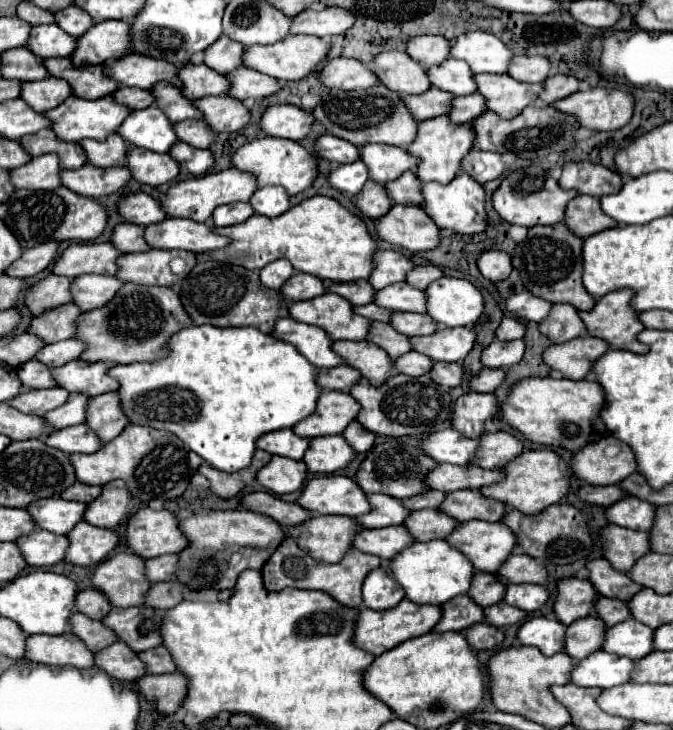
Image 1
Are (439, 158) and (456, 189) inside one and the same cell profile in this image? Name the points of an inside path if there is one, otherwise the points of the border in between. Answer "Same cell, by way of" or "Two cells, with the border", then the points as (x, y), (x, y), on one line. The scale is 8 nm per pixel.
Two cells, with the border (422, 183), (438, 182), (439, 184), (444, 185), (449, 184), (449, 182), (451, 182), (451, 180), (454, 180), (455, 176), (458, 176), (462, 171)

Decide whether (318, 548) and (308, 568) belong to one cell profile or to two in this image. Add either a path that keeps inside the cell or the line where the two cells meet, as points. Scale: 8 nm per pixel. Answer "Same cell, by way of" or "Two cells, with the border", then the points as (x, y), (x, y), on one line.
Two cells, with the border (285, 539), (293, 539), (299, 545), (299, 548), (304, 549), (315, 560), (326, 563), (340, 562), (343, 556), (346, 556), (346, 553), (352, 548)

